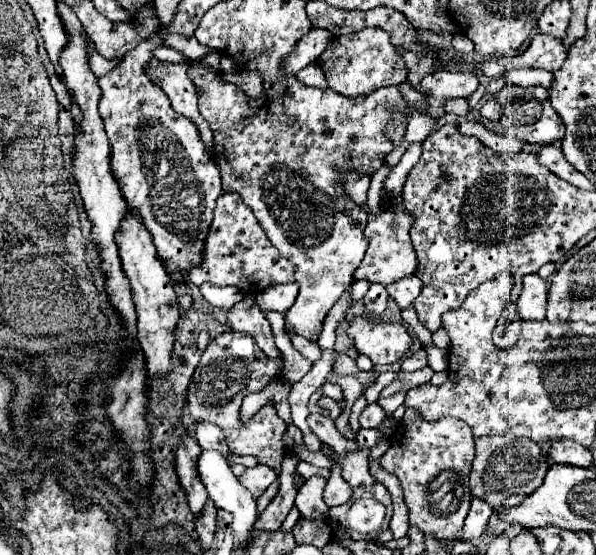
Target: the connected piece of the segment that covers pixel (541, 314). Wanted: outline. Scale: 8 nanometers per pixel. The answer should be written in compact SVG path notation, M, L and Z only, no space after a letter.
M526 275L522 295L518 299L518 311L524 321L542 321L546 319L546 299L548 287L546 281L538 275Z

